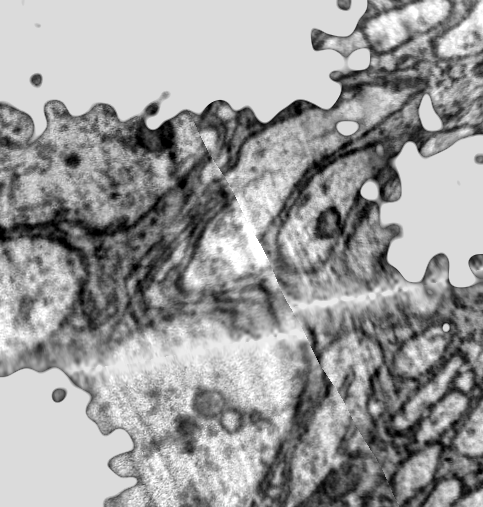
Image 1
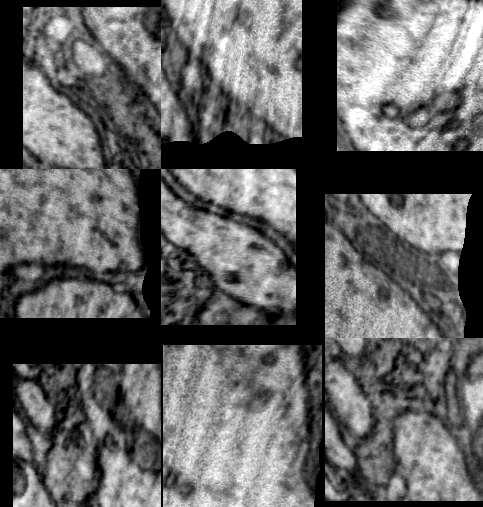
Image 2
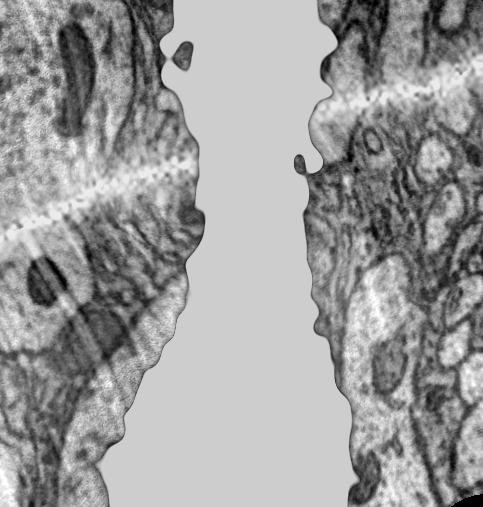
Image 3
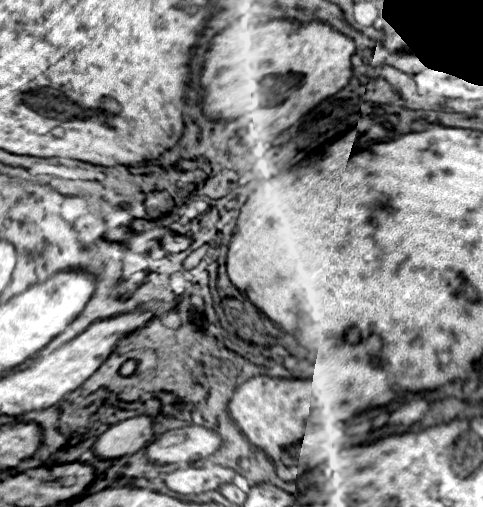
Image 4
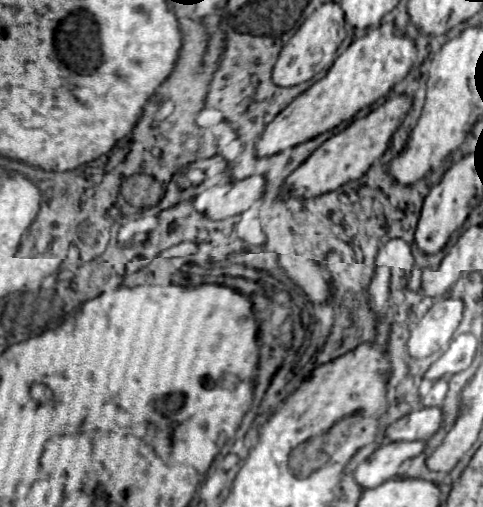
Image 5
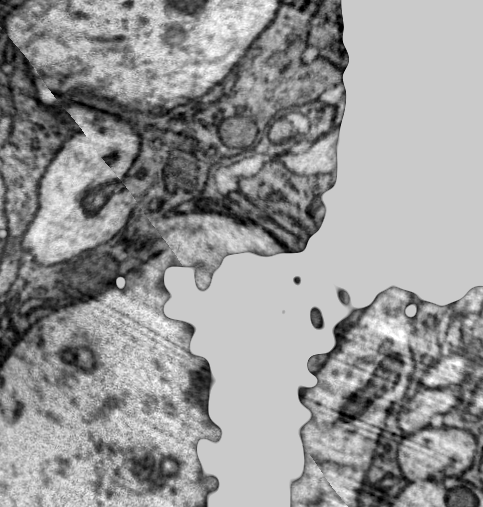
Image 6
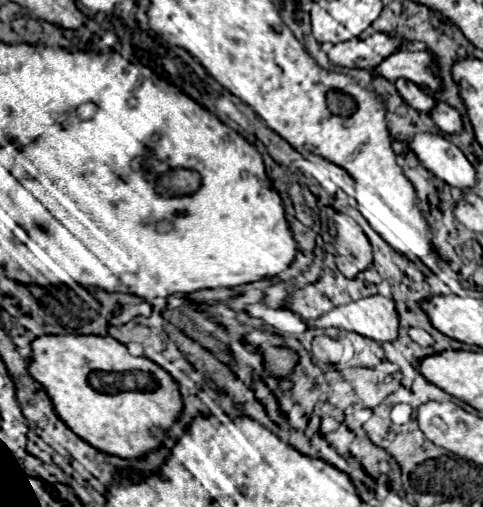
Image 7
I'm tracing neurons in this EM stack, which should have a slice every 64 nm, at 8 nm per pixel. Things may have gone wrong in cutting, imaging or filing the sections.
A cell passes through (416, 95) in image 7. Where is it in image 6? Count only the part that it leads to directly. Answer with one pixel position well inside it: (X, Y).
(454, 337)

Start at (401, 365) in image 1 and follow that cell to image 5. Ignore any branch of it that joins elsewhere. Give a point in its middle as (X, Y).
(435, 330)

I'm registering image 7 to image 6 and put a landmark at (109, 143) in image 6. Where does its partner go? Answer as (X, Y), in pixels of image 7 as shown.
(140, 396)

